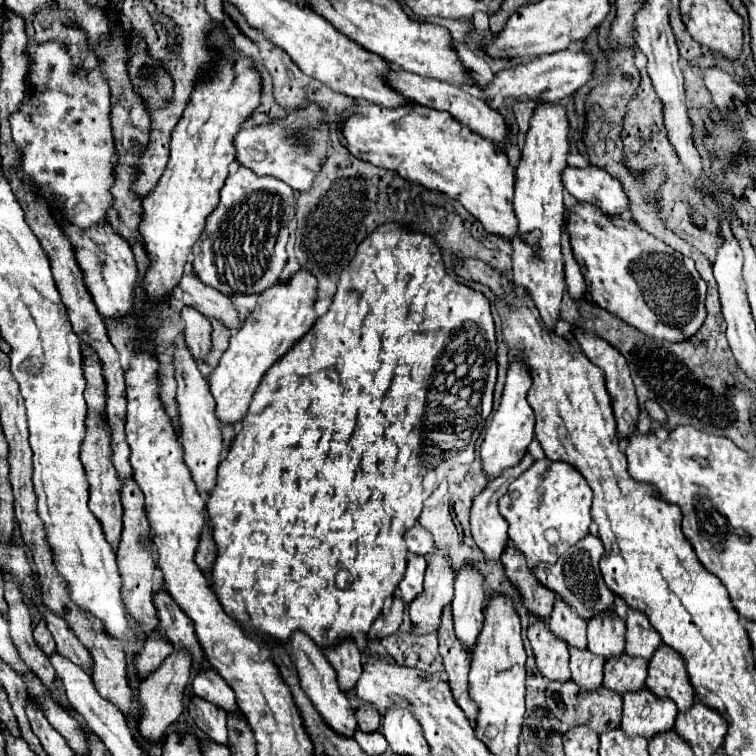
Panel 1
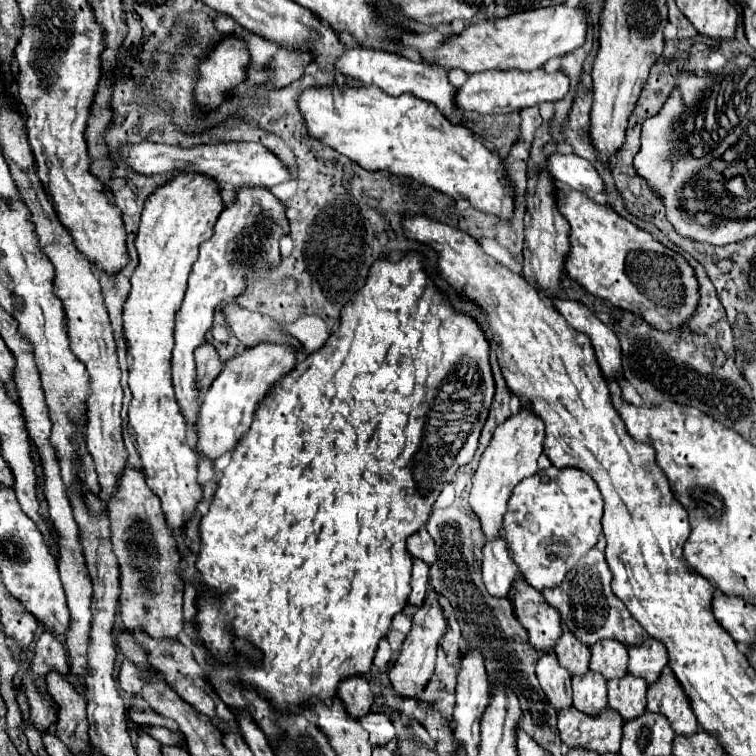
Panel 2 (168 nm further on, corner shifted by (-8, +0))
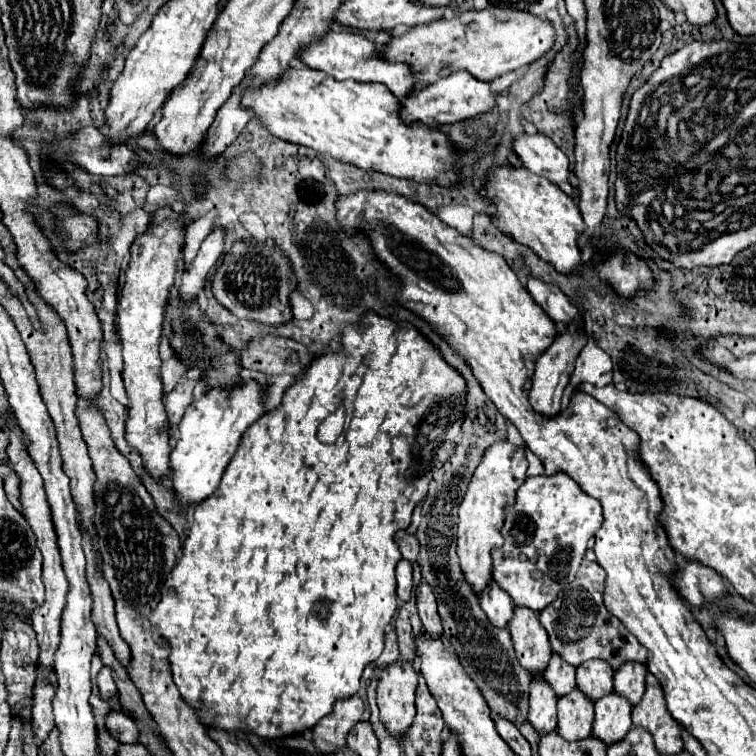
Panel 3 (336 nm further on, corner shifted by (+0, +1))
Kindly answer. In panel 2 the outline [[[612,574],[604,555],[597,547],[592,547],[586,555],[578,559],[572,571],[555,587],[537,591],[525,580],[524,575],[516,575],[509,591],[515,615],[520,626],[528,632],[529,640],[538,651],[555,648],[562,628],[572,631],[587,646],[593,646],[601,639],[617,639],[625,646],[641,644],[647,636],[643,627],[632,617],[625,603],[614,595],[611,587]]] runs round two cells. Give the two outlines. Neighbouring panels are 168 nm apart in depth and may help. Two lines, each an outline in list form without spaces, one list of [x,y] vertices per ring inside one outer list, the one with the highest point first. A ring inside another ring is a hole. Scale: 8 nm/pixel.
[[[592,547],[578,559],[572,571],[555,587],[542,589],[543,597],[561,614],[563,627],[572,631],[587,646],[593,646],[601,639],[617,639],[625,646],[641,644],[647,636],[643,627],[632,617],[625,603],[614,595],[611,587],[612,574],[604,555]]]
[[[522,574],[516,575],[508,596],[533,647],[540,652],[553,650],[563,628],[558,609],[546,601],[542,591],[531,587]]]

